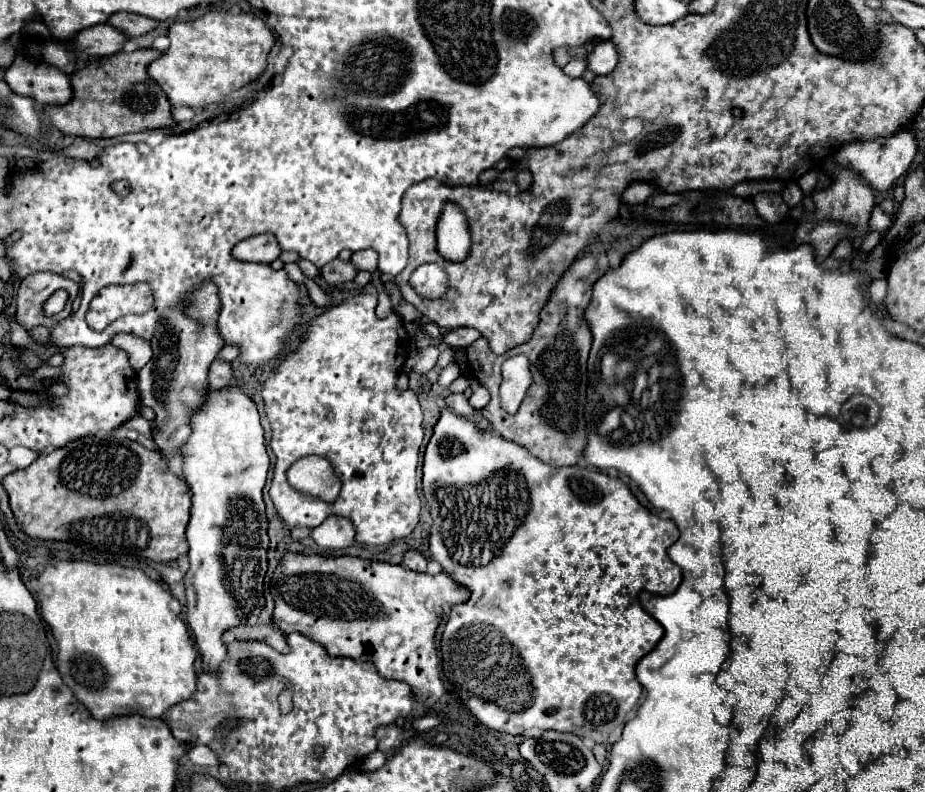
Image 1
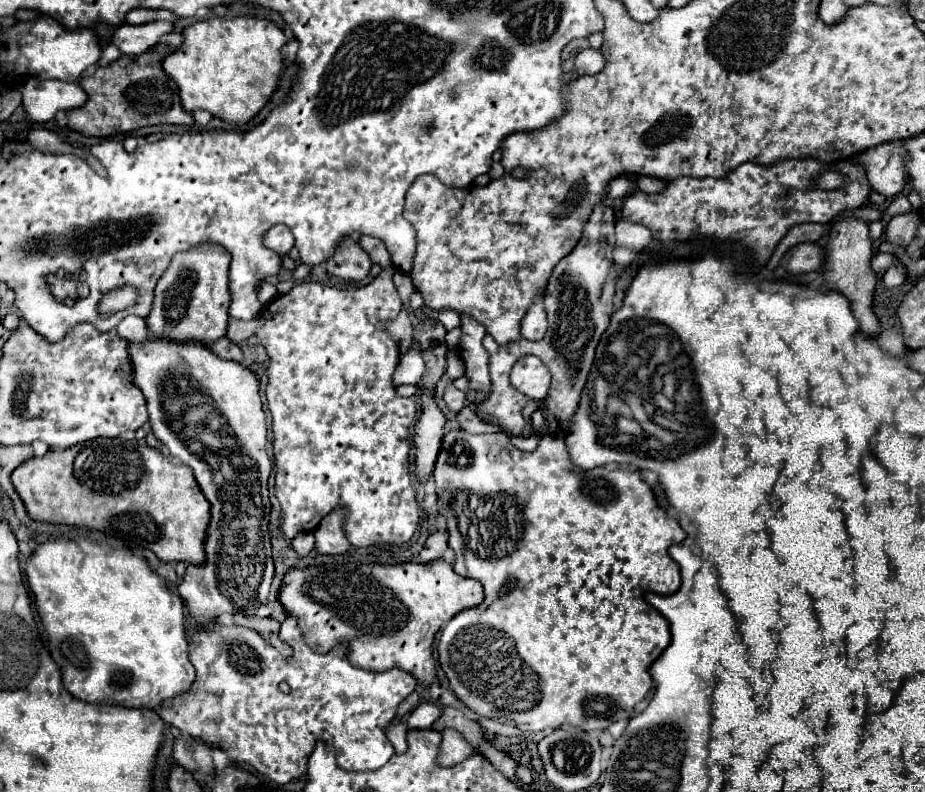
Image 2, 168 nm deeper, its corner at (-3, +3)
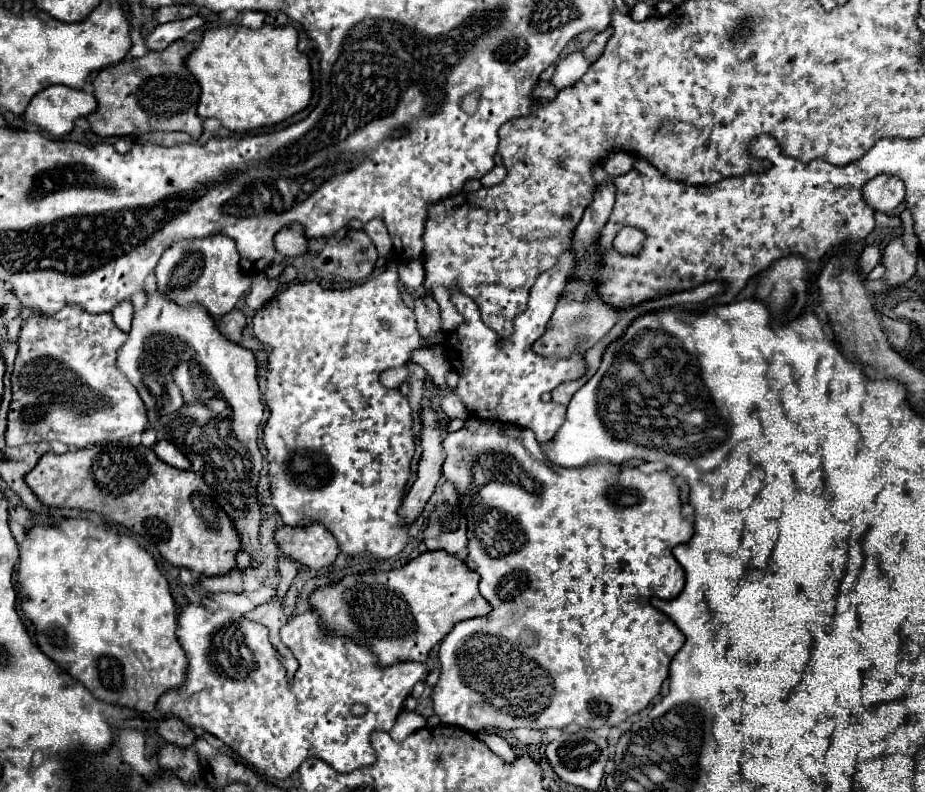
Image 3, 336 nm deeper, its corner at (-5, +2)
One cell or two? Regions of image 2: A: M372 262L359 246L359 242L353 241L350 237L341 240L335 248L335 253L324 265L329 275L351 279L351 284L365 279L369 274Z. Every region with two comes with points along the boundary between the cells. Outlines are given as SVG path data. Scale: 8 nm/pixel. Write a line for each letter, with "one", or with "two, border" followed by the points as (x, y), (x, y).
A: one

